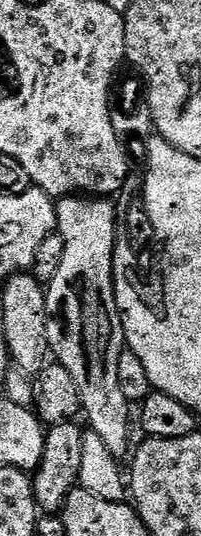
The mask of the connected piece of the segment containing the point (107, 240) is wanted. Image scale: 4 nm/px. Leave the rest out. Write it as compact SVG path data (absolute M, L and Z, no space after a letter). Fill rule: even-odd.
M70 196L57 202L56 233L63 236L63 264L45 291L47 300L47 340L49 353L56 365L67 368L79 388L79 400L83 418L89 421L88 429L103 444L107 444L111 456L118 460L130 453L129 410L131 403L119 389L119 356L125 351L125 329L121 323L121 313L117 307L117 297L113 287L113 249L117 246L118 207L112 206L105 196Z

